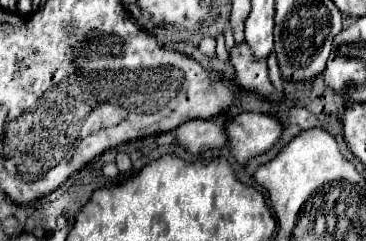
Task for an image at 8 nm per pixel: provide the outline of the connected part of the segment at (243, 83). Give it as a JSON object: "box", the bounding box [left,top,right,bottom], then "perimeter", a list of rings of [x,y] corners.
{"box":[229,42,273,98],"perimeter":[[[247,42],[235,44],[229,50],[229,60],[235,70],[235,80],[241,88],[249,92],[257,92],[259,96],[267,98],[273,92],[273,86],[267,76],[267,62],[265,60],[255,60],[251,48]]]}

